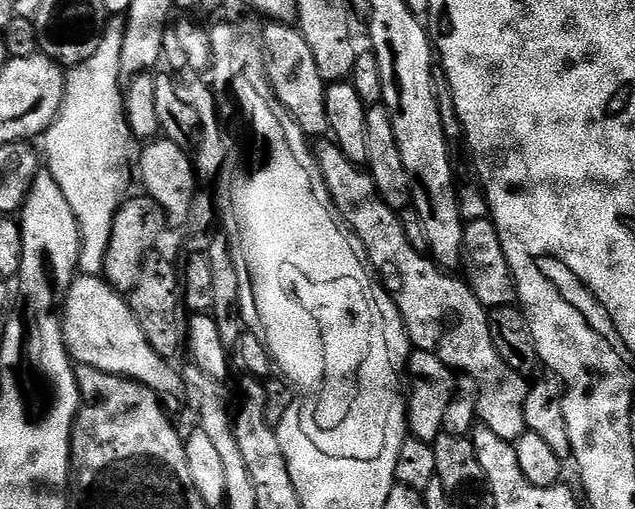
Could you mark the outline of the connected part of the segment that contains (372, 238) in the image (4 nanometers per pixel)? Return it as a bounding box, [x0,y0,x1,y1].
[316,142,528,443]

